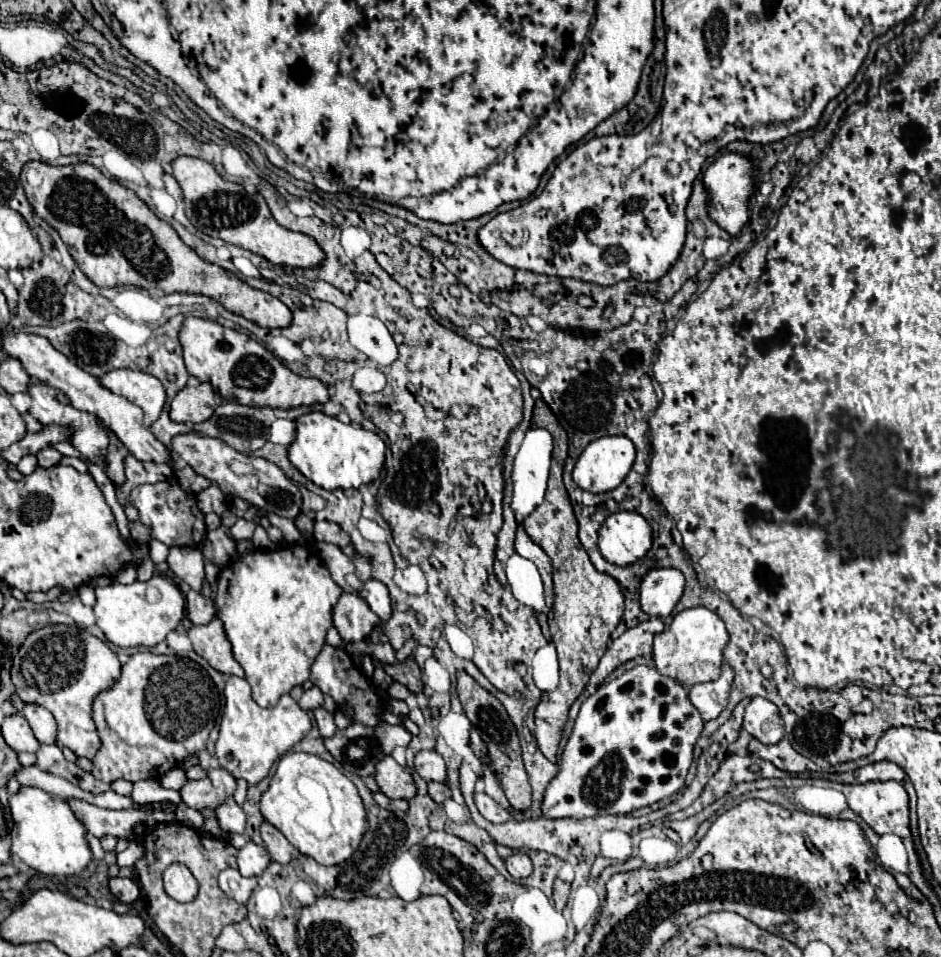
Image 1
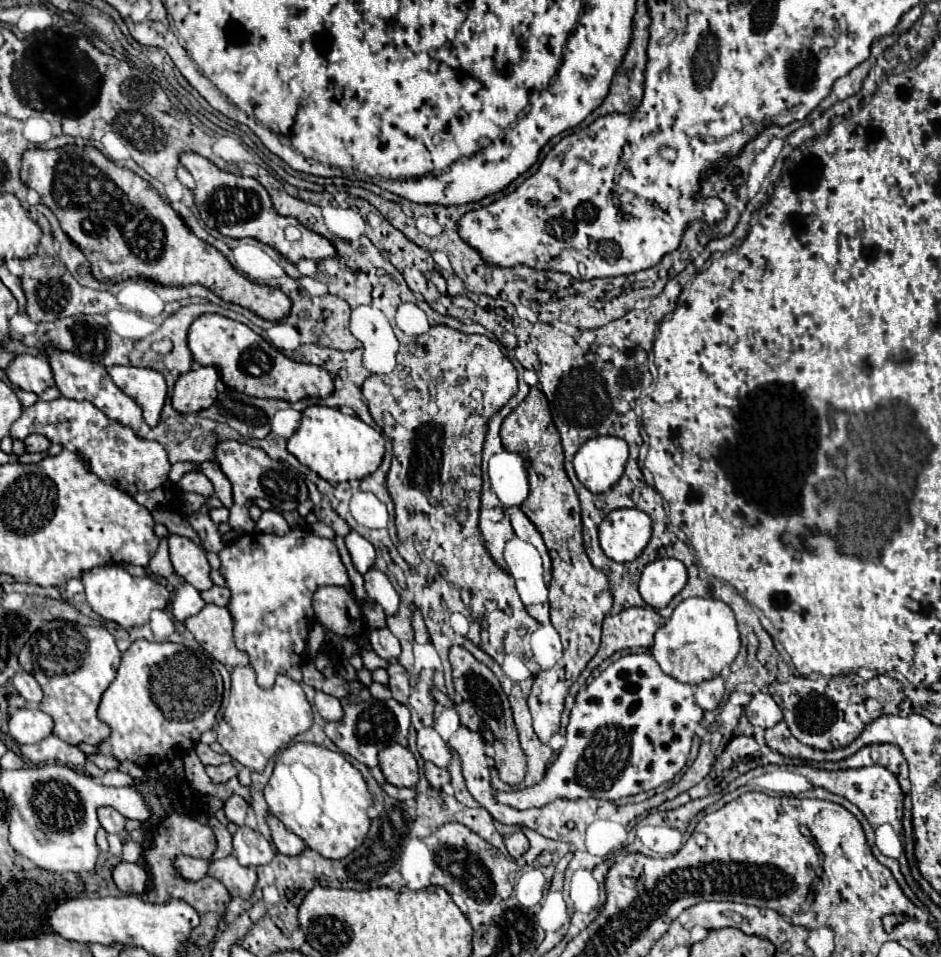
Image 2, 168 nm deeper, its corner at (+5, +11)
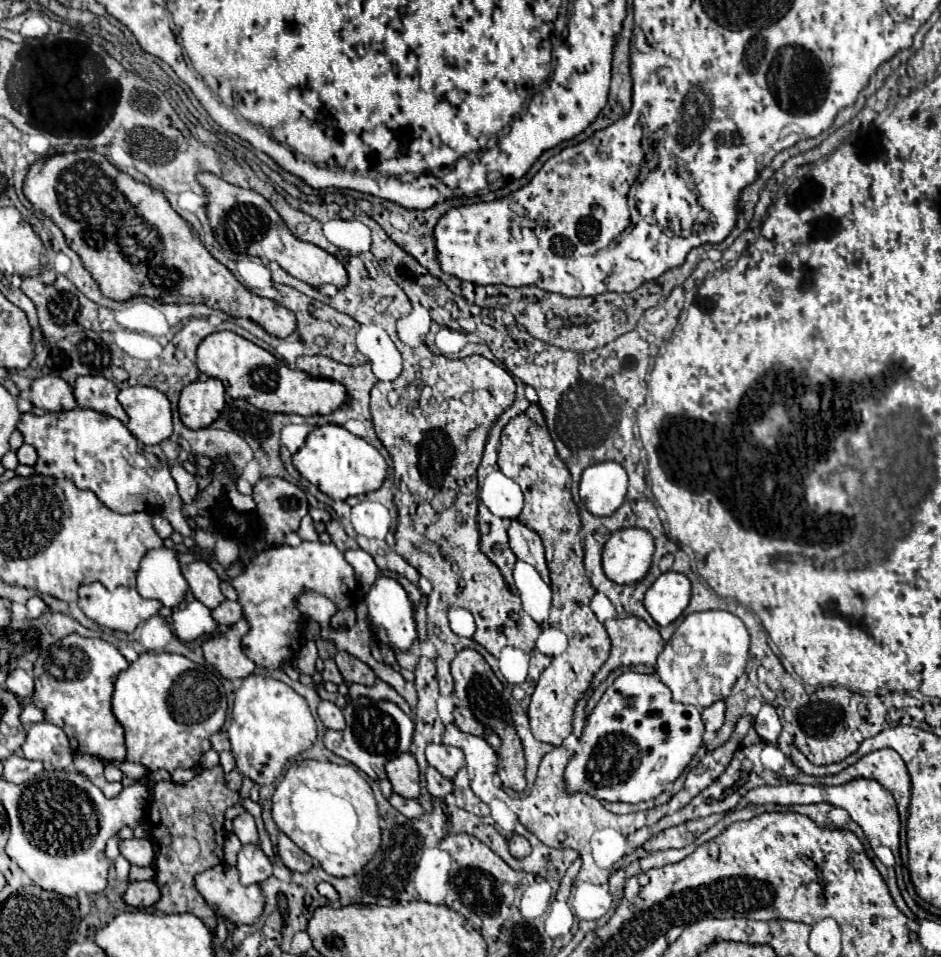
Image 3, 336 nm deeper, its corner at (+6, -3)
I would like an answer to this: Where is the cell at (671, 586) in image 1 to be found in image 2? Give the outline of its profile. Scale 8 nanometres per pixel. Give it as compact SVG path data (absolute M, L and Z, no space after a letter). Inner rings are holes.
M655 559L651 561L639 581L639 593L647 605L663 609L685 587L687 569L679 559Z

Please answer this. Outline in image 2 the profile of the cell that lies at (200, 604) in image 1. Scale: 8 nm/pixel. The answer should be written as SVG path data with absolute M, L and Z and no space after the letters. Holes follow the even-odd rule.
M213 585L211 589L203 591L201 597L203 597L205 603L213 603L213 605L219 605L219 607L227 607L227 603L229 603L229 599L231 599L231 593L229 593L227 587L217 587L217 585Z

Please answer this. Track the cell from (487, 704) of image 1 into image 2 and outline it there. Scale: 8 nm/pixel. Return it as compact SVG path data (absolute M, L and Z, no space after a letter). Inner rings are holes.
M451 647L449 651L449 661L453 665L453 683L455 683L455 691L461 693L461 697L469 703L475 705L477 715L483 719L483 723L487 727L491 727L495 741L495 769L499 771L499 777L509 783L509 785L517 785L523 781L525 777L525 753L519 745L519 735L517 735L517 727L513 723L513 715L511 715L511 707L507 701L507 695L501 689L499 679L493 675L493 671L483 665L481 661L477 661L467 649L463 647Z

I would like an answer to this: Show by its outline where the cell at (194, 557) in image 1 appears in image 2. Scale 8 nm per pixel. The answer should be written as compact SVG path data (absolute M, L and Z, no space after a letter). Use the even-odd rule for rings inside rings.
M169 535L169 555L175 573L181 575L195 589L205 591L213 587L213 581L209 577L211 567L205 557L205 551L197 547L191 539L181 535Z

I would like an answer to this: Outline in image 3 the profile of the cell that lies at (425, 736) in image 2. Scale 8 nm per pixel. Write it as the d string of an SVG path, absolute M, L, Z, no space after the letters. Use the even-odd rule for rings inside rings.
M430 743L426 747L426 759L428 759L428 765L432 765L438 773L442 773L448 779L454 779L458 769L464 765L462 751L456 747L450 747L450 745Z

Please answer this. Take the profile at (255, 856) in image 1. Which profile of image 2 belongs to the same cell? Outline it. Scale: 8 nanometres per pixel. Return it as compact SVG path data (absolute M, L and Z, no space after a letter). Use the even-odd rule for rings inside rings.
M239 827L233 835L233 855L243 867L259 867L267 865L275 857L275 851L259 831L251 827Z

